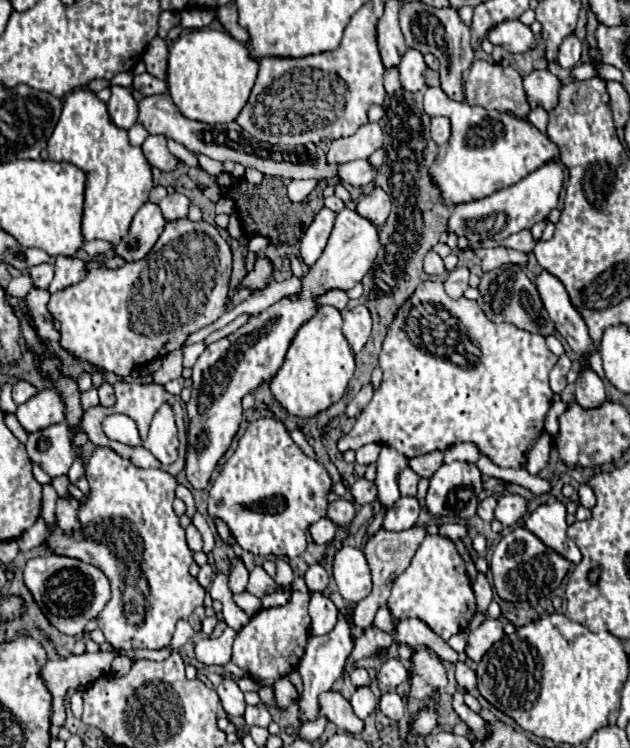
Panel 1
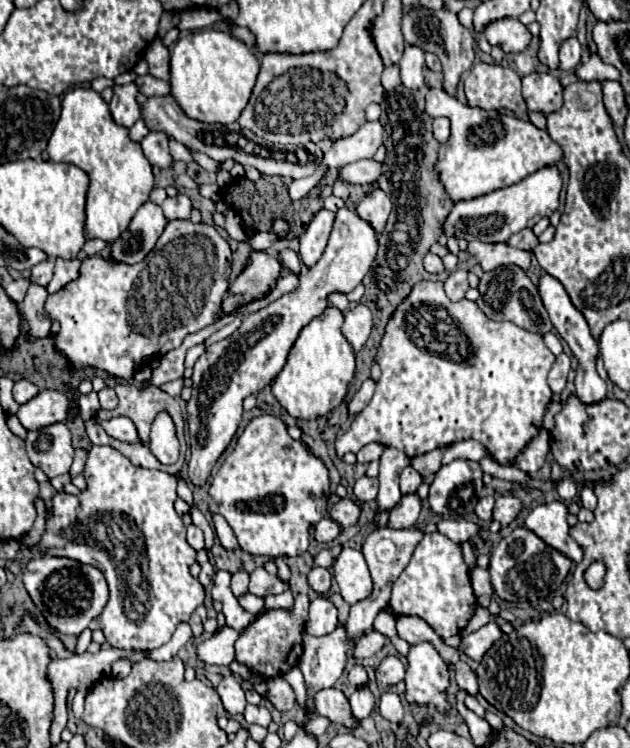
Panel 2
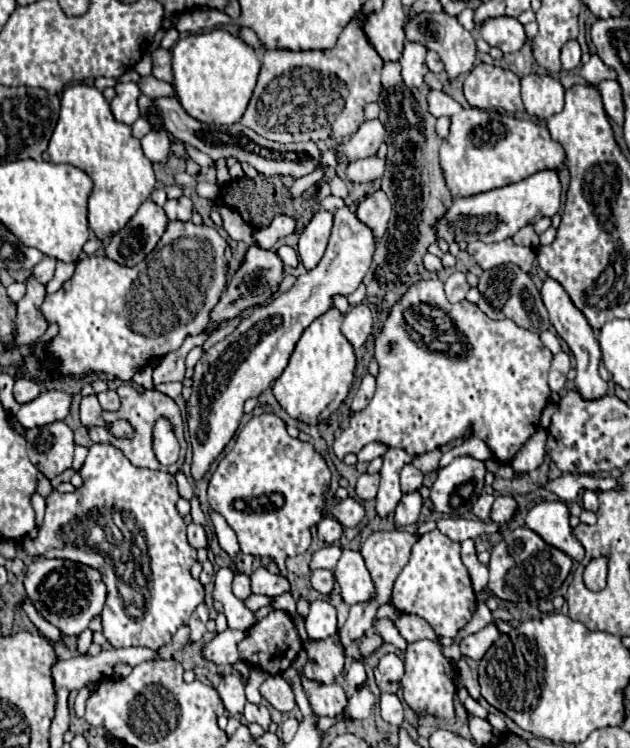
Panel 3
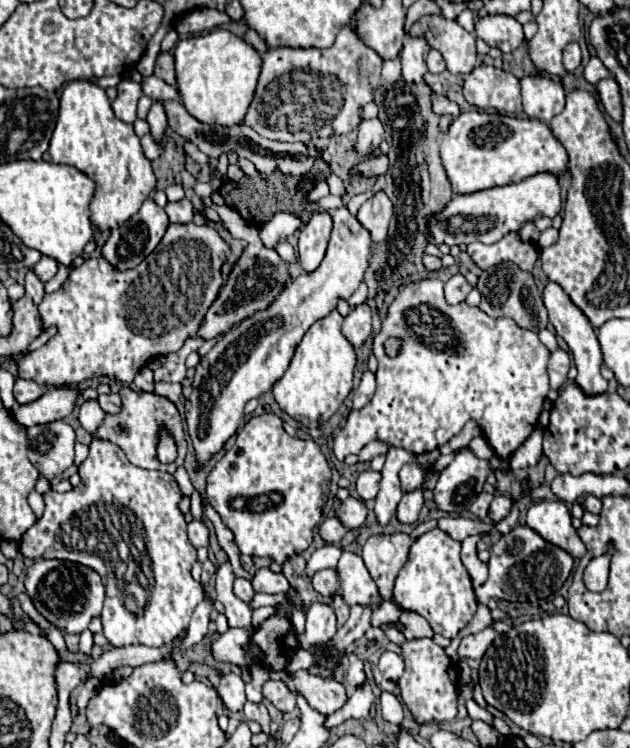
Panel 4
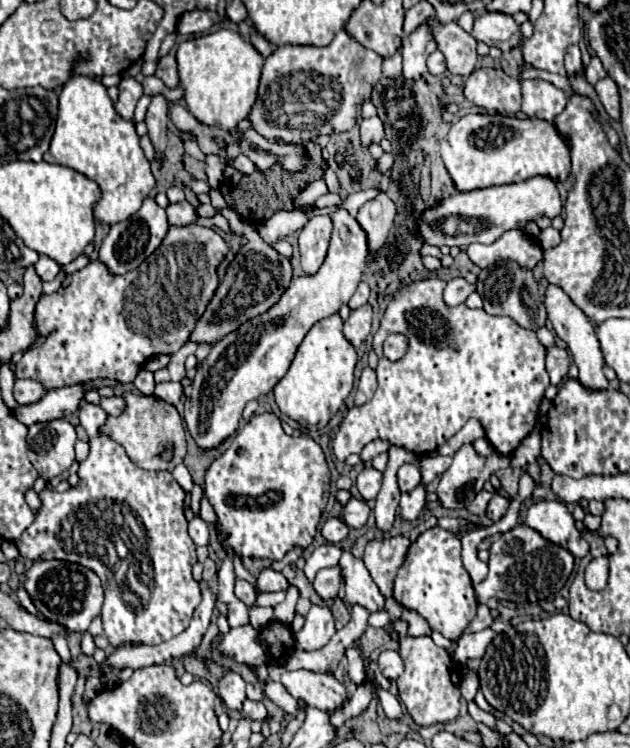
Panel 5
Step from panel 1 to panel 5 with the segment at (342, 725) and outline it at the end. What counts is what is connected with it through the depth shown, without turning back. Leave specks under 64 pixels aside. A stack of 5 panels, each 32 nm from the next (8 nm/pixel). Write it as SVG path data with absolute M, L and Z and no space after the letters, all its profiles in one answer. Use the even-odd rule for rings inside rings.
M272 664L268 666L268 674L270 680L282 682L294 698L302 698L308 706L318 708L322 712L332 712L346 702L344 684L340 684L332 674L324 676L310 670L290 672L282 666L278 668Z

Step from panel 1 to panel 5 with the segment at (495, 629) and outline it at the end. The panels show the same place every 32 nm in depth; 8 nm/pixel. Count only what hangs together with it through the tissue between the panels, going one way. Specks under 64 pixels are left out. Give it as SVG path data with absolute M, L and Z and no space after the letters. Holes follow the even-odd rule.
M490 628L476 632L476 634L464 634L458 640L458 648L452 658L460 664L466 662L468 658L482 658L486 652L486 646L492 642L492 638L494 638L494 632Z

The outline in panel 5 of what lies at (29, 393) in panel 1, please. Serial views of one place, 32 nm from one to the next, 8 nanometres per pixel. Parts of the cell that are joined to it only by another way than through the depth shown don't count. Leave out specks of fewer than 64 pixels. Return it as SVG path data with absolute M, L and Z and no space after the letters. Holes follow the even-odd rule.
M16 380L14 398L18 404L34 404L46 394L46 388L36 380Z

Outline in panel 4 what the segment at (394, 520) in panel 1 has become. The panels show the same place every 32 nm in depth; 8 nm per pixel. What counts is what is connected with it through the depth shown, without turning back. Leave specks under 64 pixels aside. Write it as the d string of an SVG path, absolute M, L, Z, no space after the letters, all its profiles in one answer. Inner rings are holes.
M418 488L416 492L406 492L398 504L398 510L396 510L396 518L400 524L412 524L418 520L418 514L420 514L420 508L424 504L424 498L422 498L422 490Z

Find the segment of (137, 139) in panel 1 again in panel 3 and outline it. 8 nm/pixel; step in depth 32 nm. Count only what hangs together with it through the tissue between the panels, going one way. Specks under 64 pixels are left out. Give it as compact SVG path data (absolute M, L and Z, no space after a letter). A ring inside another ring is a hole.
M140 117L134 124L131 126L132 135L137 138L143 138L148 132L151 131L151 126L146 118Z

